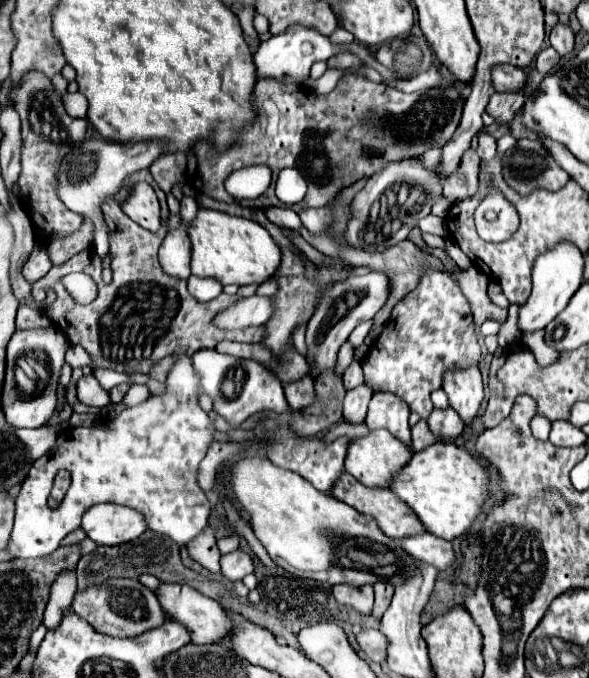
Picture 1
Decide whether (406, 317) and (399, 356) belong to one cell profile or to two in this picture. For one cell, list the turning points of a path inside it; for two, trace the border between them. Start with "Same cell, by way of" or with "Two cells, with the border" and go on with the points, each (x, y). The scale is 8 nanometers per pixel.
Same cell, by way of (402, 337)

